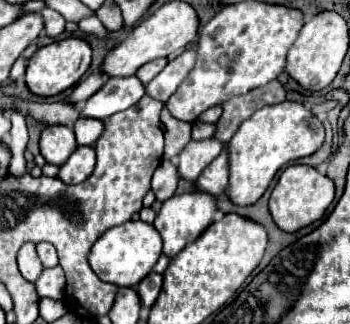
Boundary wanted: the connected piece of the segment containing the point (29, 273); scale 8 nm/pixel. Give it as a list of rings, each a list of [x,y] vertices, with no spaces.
[[[28,242],[20,248],[18,252],[18,268],[22,272],[22,276],[28,280],[28,282],[36,282],[36,278],[40,276],[40,272],[44,270],[38,254],[36,254],[36,244]]]

